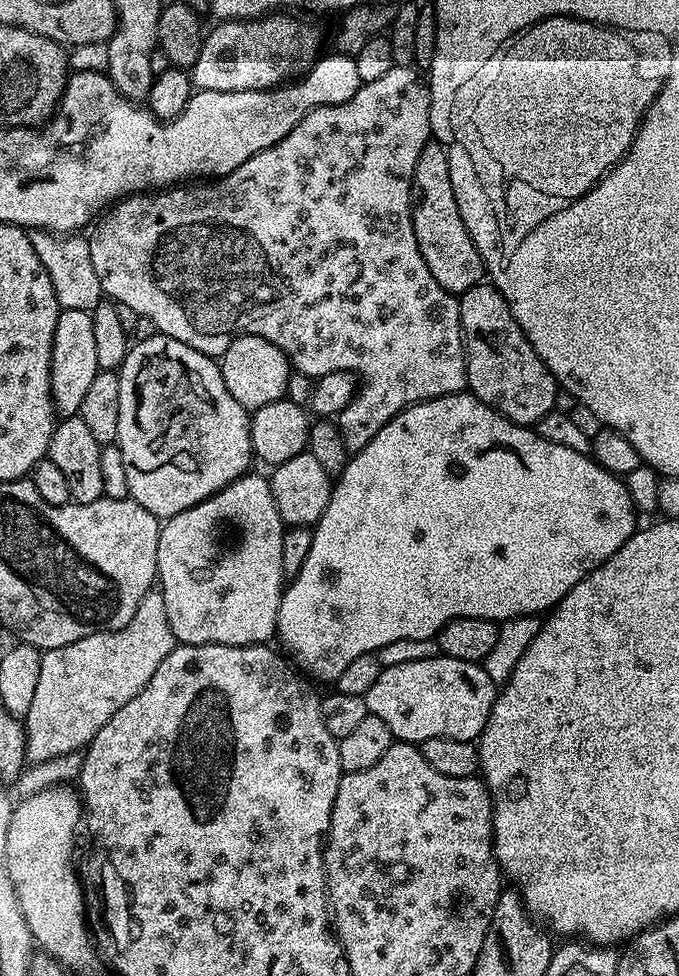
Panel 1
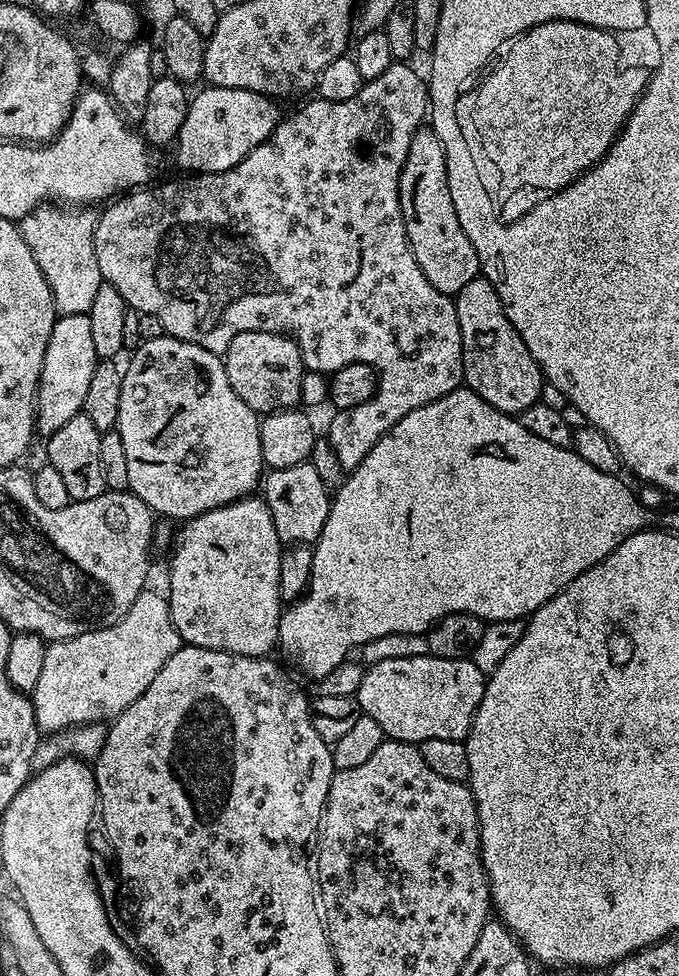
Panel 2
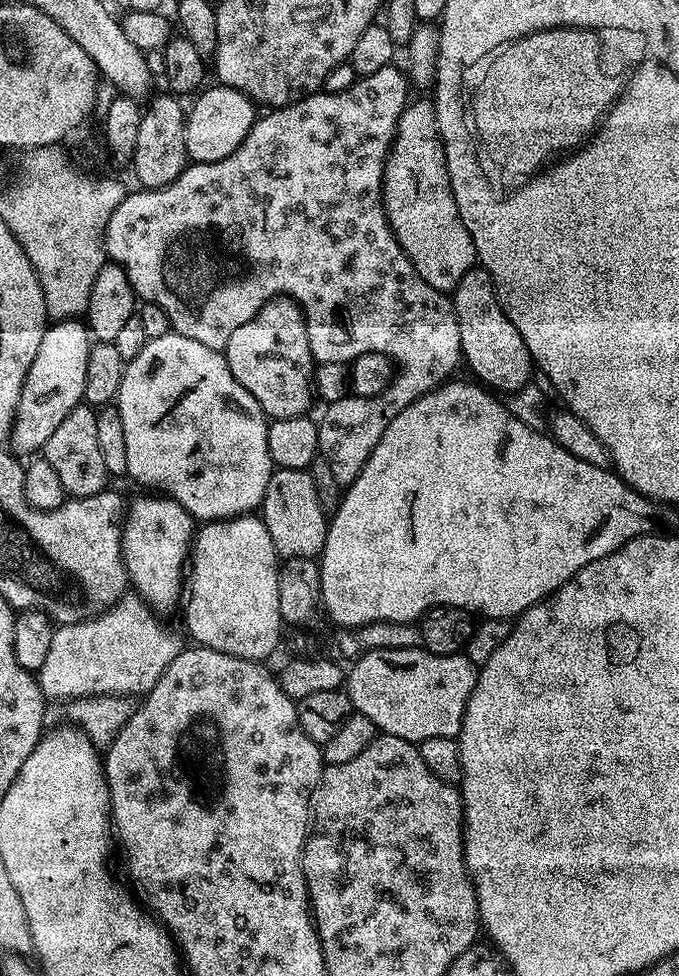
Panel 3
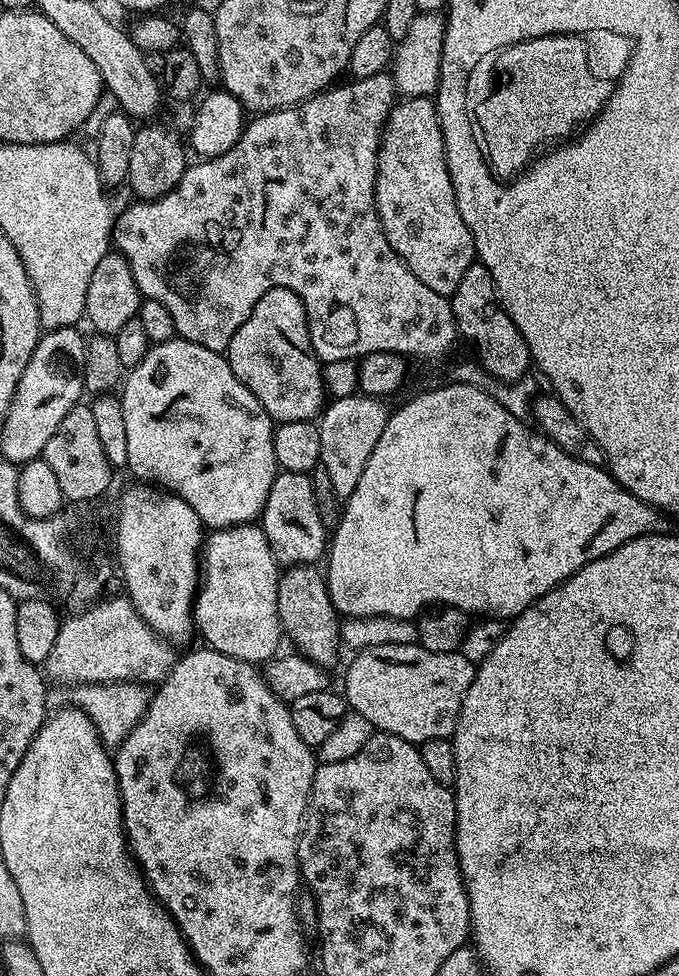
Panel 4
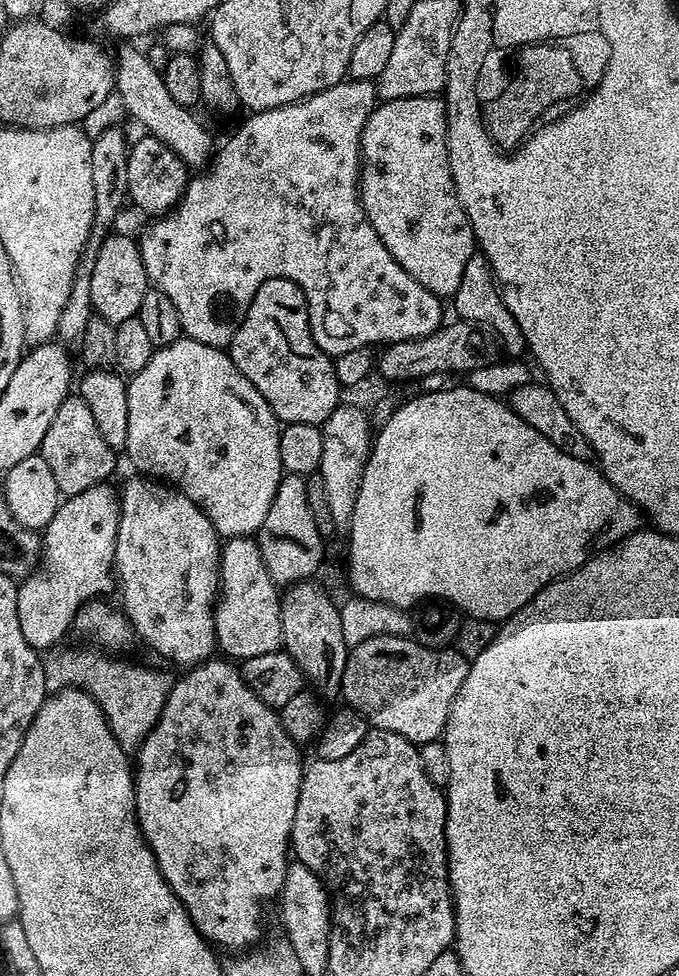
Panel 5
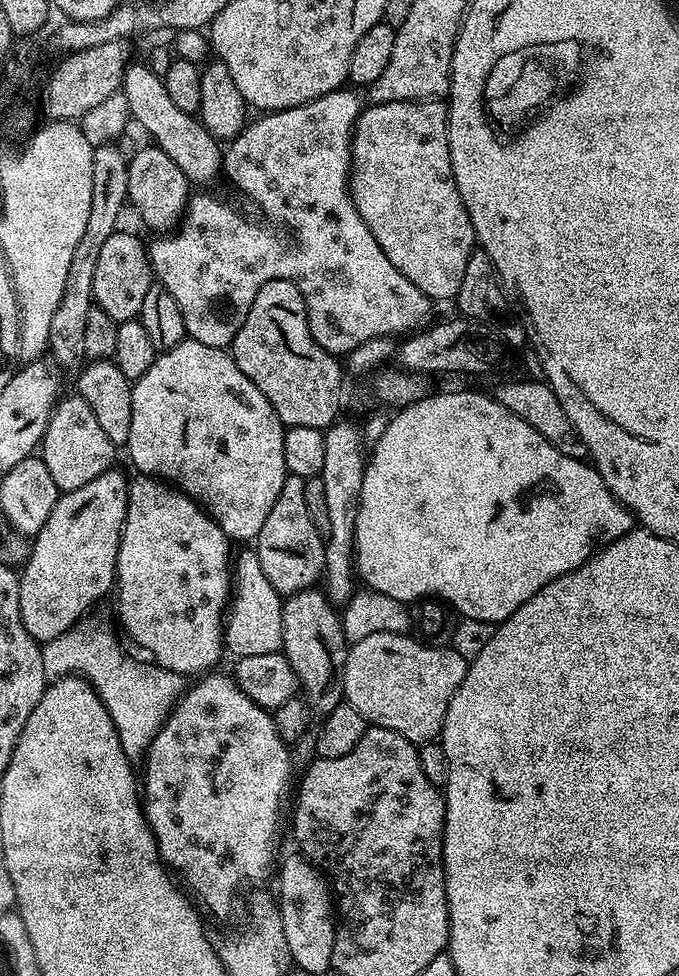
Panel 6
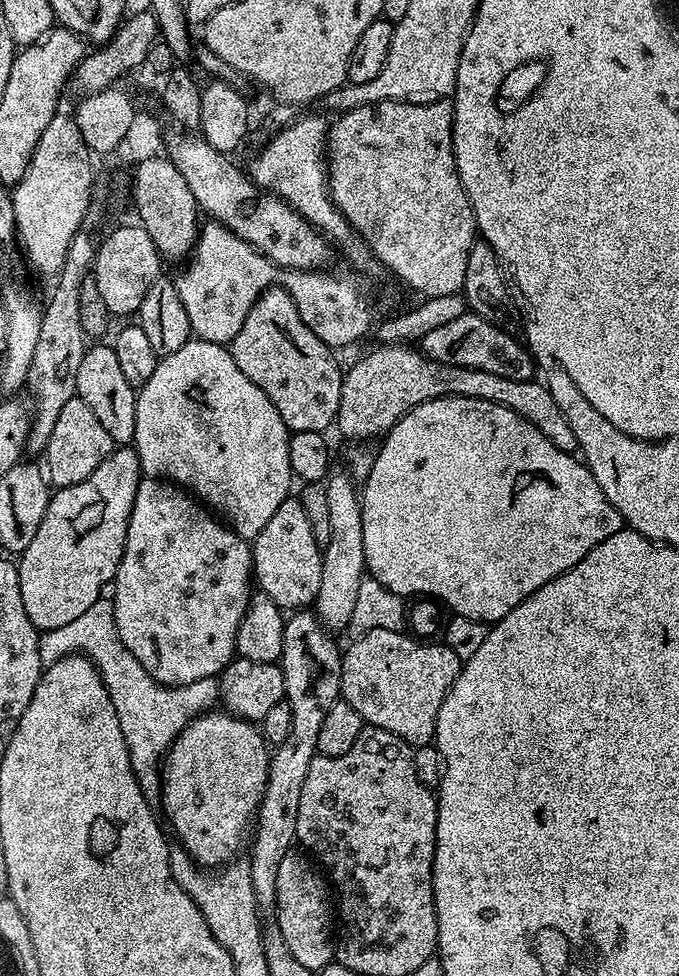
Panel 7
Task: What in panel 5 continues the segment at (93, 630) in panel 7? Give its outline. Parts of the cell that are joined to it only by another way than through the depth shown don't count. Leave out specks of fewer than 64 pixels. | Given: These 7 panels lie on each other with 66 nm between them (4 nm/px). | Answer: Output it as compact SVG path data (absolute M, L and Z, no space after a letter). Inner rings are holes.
M57 646L43 657L44 677L49 693L55 694L65 686L83 688L104 711L106 722L122 750L132 754L159 722L174 683L173 677L156 668L143 668L140 664L127 664L124 660L111 660L103 651L83 652L80 648Z

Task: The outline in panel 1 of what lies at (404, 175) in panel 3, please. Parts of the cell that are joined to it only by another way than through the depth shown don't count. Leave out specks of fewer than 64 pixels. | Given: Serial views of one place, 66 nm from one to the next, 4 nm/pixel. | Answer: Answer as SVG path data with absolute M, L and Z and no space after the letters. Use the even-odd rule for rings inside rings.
M430 142L422 150L414 188L418 193L418 203L412 209L414 238L418 238L418 250L422 250L426 266L430 266L430 274L434 274L442 290L453 294L470 290L485 279L486 273L483 260L462 222L462 214L458 214L458 202L450 182L448 150L443 144Z

